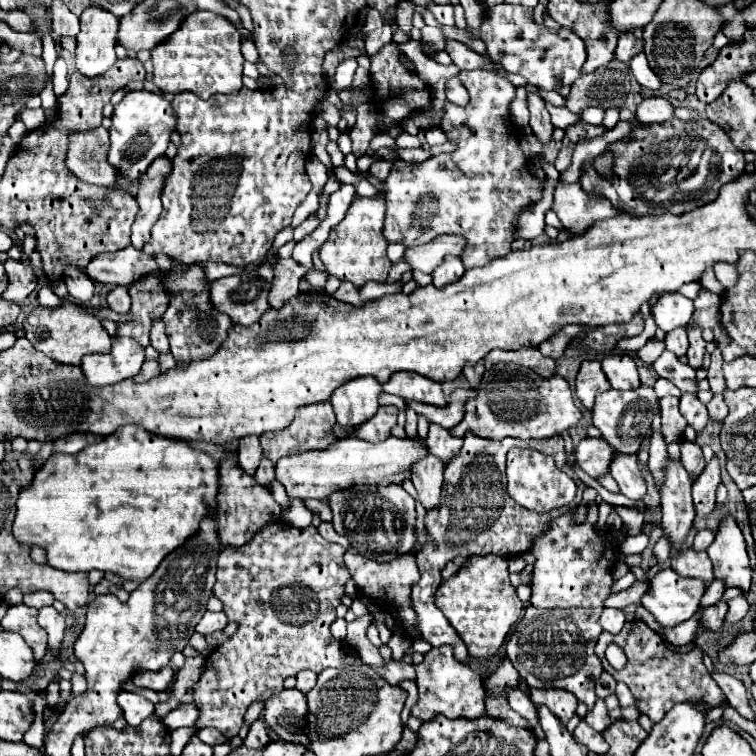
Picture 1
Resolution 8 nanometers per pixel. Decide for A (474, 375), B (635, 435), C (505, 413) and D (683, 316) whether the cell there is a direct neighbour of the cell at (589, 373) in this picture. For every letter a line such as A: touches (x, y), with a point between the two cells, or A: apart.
A: apart
B: touches (597, 395)
C: touches (574, 394)
D: apart

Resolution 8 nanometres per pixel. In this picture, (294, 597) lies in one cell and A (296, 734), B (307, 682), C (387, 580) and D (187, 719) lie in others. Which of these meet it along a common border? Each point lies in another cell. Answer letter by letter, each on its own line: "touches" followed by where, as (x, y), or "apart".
A: touches (277, 693)
B: touches (309, 670)
C: touches (345, 565)
D: touches (199, 712)

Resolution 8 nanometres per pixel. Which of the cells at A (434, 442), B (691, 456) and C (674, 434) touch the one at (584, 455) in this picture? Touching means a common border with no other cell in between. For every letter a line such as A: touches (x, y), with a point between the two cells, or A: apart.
A: apart
B: apart
C: apart

